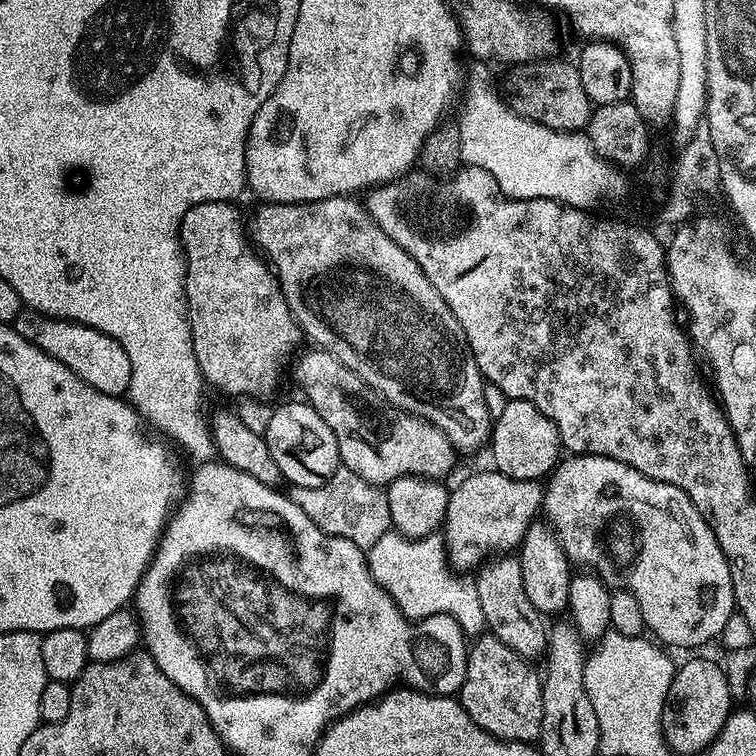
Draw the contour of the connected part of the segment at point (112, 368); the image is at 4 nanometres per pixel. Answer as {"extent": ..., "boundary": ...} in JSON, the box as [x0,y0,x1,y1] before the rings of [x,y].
{"extent":[12,310,133,396],"boundary":[[[31,310],[21,311],[12,325],[19,336],[62,362],[77,377],[94,386],[100,393],[111,396],[122,396],[127,393],[130,374],[133,371],[130,368],[129,355],[122,349],[122,344],[117,339],[76,321],[60,320]]]}

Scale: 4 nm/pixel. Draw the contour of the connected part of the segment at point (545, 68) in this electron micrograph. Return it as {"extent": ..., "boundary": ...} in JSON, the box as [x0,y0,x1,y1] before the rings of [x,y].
{"extent":[502,58,594,132],"boundary":[[[536,58],[527,64],[507,69],[502,96],[509,108],[522,118],[559,132],[575,132],[587,129],[594,105],[582,87],[582,74],[570,59]]]}

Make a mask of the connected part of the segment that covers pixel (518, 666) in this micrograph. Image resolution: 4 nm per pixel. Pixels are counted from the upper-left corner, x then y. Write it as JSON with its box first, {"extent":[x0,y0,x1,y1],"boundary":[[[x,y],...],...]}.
{"extent":[458,634,542,742],"boundary":[[[481,634],[471,641],[464,681],[458,693],[460,704],[482,730],[500,740],[536,742],[542,726],[542,676],[506,642]]]}

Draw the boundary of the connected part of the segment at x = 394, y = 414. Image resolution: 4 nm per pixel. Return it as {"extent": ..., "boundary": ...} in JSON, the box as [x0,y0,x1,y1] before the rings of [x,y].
{"extent":[296,350,457,486],"boundary":[[[323,350],[305,354],[296,372],[304,383],[307,403],[334,430],[340,462],[366,482],[377,486],[393,484],[403,476],[422,476],[443,481],[456,464],[457,449],[430,422],[394,408],[380,393],[368,386],[354,370]]]}

